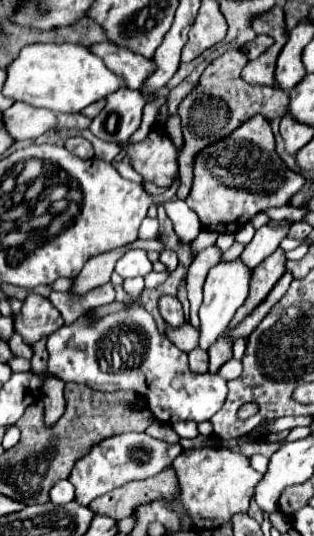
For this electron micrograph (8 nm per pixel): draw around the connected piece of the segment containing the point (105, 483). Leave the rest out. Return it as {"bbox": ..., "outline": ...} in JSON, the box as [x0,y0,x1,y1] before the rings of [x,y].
{"bbox":[69,433,183,505],"outline":[[[123,433],[109,437],[75,463],[69,475],[69,481],[75,487],[75,501],[81,505],[89,505],[95,497],[101,497],[115,487],[121,487],[129,481],[153,477],[161,473],[165,467],[169,467],[181,451],[183,447],[179,443],[167,443],[147,433]]]}

